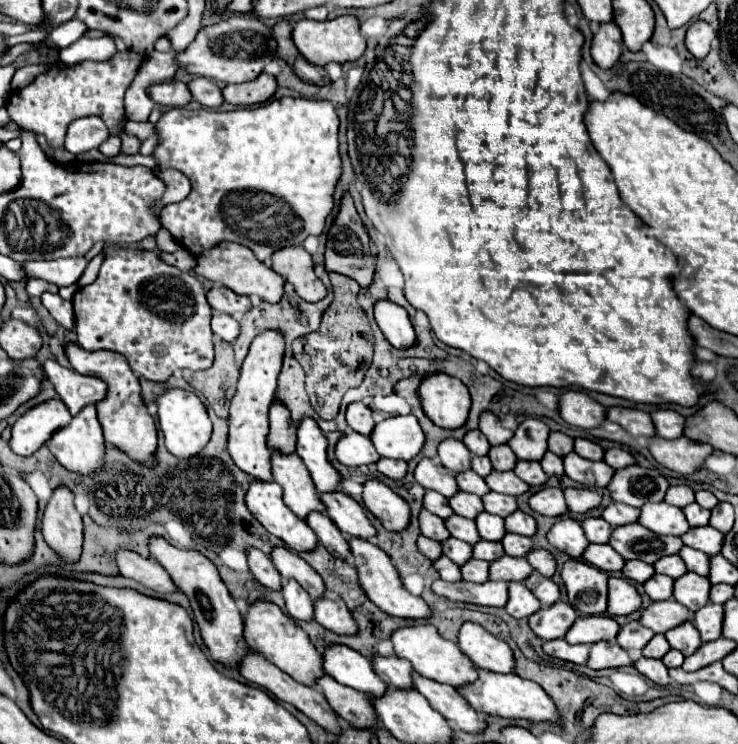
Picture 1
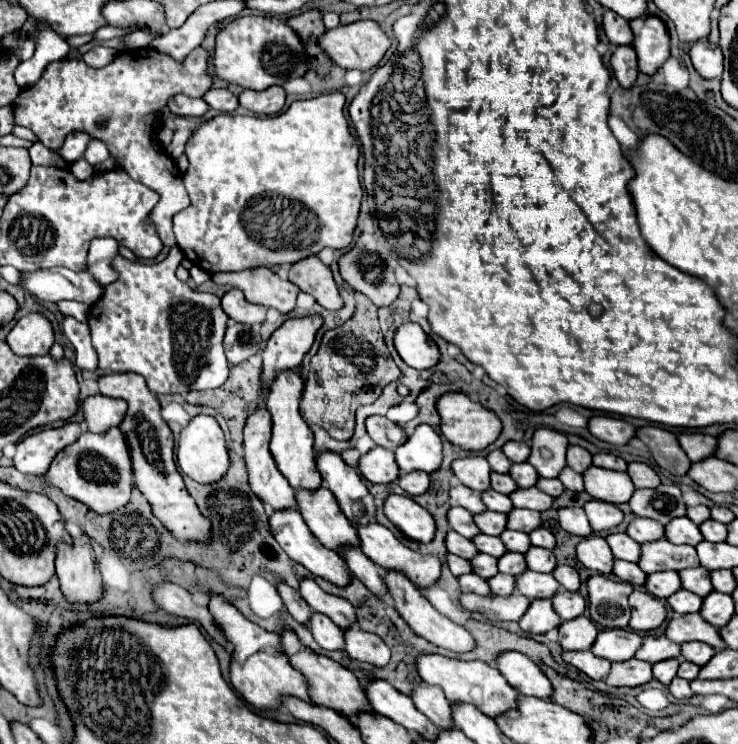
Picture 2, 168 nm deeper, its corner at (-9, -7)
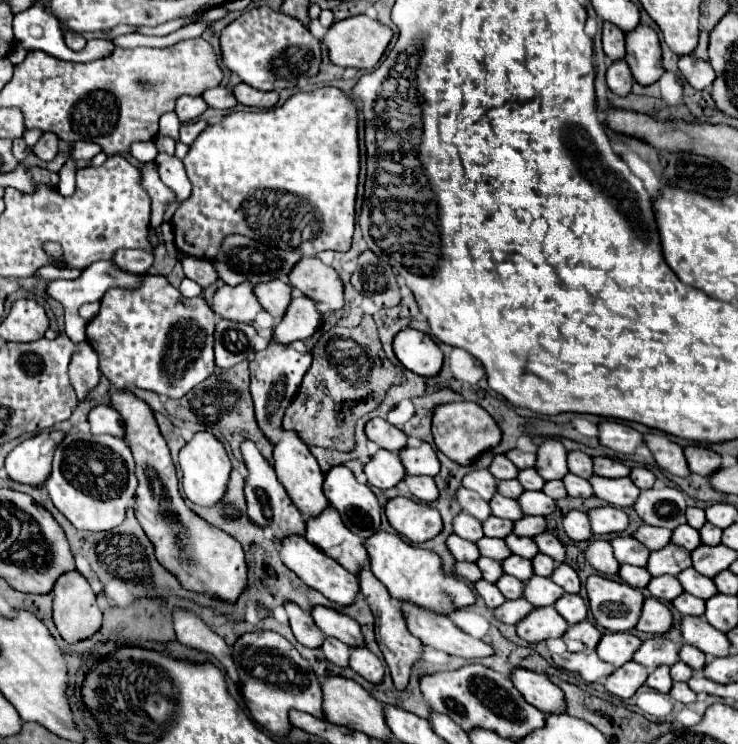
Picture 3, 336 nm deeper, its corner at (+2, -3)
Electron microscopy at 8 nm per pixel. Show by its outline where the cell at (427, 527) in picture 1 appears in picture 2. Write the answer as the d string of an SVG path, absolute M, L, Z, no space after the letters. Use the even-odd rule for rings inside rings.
M448 530L448 534L446 534L446 548L448 548L448 552L452 552L452 554L456 554L456 556L462 556L462 558L472 558L472 556L476 556L476 546L470 542L470 540L466 540L464 536L458 536L454 530Z

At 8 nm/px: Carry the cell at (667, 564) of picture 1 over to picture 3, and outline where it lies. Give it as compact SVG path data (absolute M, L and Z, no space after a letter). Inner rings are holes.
M693 568L683 570L677 578L679 578L681 586L685 588L685 592L689 592L689 594L701 598L701 600L709 600L715 594L719 594L715 582L711 578L705 578L705 576L697 574L697 570L693 570Z

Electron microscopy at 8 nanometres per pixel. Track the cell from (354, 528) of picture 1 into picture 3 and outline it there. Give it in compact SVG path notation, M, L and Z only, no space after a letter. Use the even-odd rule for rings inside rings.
M377 532L373 534L373 538L365 542L365 548L371 558L371 572L387 586L391 598L399 602L409 602L429 612L447 616L457 608L475 604L477 600L475 592L469 588L469 584L463 578L443 572L441 556L437 556L431 550L423 550L407 544L399 534Z

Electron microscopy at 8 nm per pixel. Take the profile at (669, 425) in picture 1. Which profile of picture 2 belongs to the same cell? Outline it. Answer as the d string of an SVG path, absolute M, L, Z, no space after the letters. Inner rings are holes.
M684 432L678 434L678 442L682 446L682 450L686 452L686 456L692 462L698 462L702 458L712 456L714 448L716 448L716 440L708 434L700 434L700 432Z

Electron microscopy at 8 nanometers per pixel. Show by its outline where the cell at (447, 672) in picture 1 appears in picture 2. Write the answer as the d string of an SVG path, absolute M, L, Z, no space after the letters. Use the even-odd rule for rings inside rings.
M420 652L416 656L416 668L418 668L420 678L428 684L440 686L450 702L474 704L480 712L490 714L490 718L504 714L516 706L518 692L512 686L508 686L506 678L494 666L490 666L486 662L480 662L480 660L466 662L466 660L454 660L448 656L440 656L440 654Z

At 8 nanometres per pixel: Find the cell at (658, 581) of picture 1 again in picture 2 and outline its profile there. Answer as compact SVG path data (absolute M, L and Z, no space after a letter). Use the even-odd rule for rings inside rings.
M680 588L676 594L672 594L672 596L668 598L668 604L670 604L672 610L678 612L678 614L698 612L698 608L700 608L700 596L692 594L692 592L684 590L684 588Z

